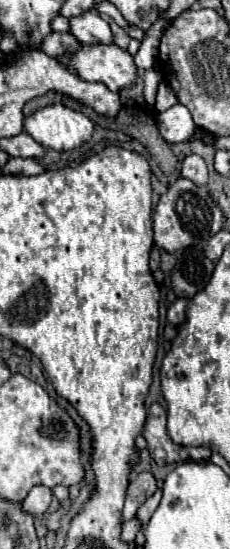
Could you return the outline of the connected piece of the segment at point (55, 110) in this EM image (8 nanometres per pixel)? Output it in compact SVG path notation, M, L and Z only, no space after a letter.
M52 104L24 120L24 130L42 146L56 152L70 152L92 138L94 124L82 112Z

